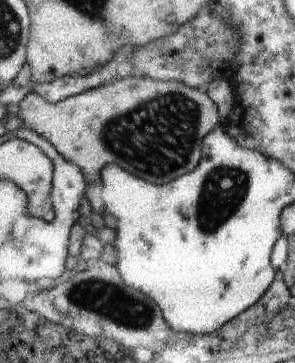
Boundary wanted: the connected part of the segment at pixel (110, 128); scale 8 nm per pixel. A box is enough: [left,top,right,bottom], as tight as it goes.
[18,75,221,185]

